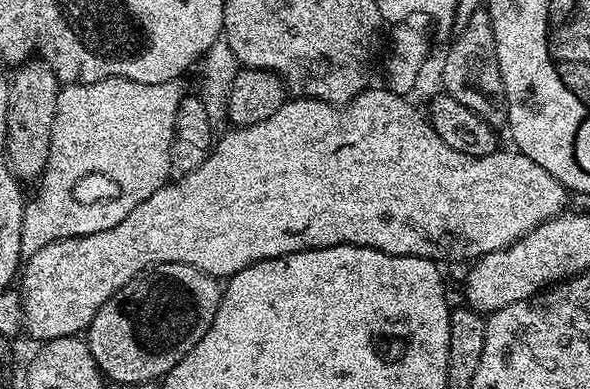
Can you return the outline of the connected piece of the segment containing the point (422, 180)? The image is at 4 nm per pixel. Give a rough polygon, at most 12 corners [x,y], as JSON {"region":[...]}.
{"region":[[292,96],[120,224],[38,248],[26,334],[160,262],[369,246],[445,264],[565,213],[407,97]]}

